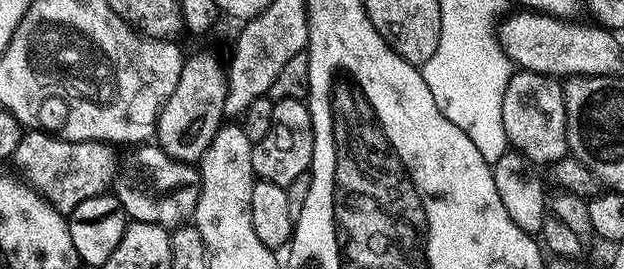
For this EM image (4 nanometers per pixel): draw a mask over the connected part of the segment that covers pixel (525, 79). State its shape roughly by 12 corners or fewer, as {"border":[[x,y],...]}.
{"border":[[516,69],[501,113],[536,167],[568,157],[560,79]]}

